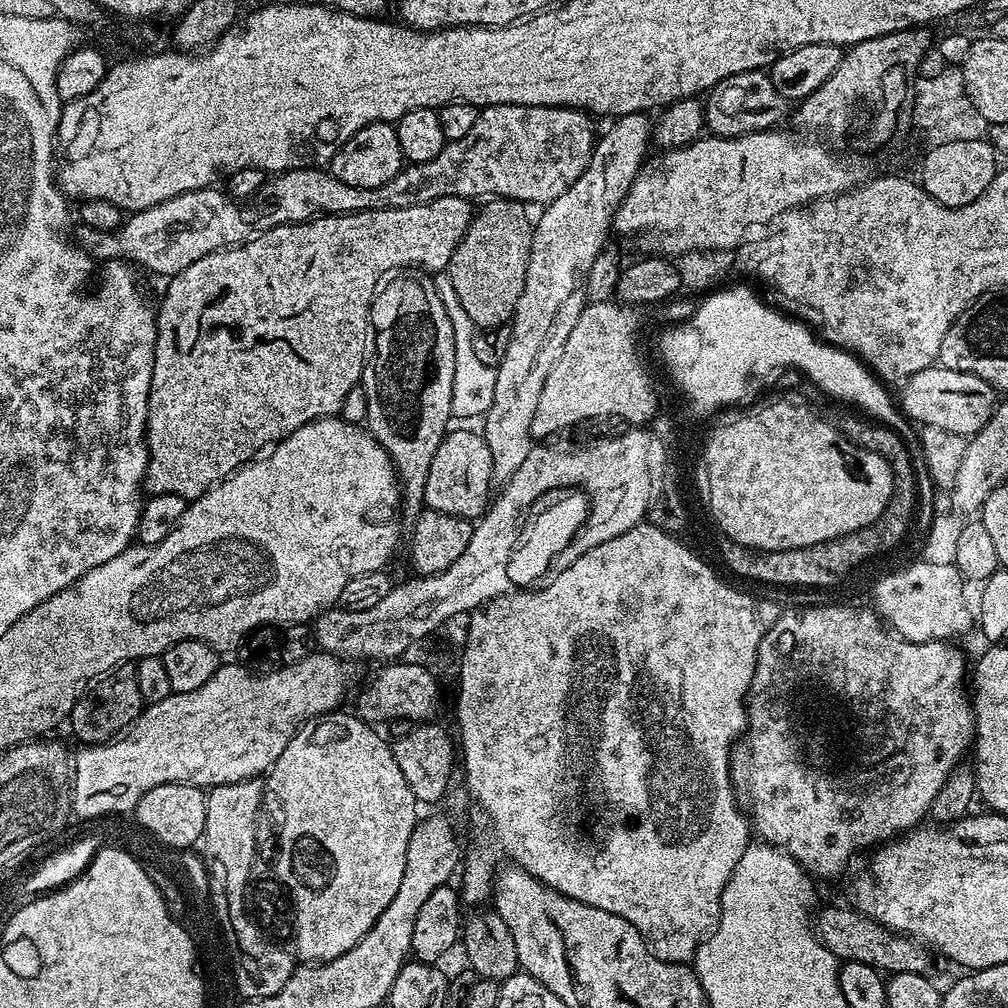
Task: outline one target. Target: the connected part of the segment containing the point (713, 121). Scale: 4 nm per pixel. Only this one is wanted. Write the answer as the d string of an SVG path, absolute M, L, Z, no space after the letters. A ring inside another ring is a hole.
M767 71L743 72L734 74L730 78L720 80L707 93L704 105L704 127L714 136L745 136L751 132L766 132L775 129L784 120L784 115L789 115L790 101L778 94L771 75Z

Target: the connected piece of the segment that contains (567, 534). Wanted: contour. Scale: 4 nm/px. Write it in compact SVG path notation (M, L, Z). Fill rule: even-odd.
M556 488L554 491L548 492L547 495L540 496L535 501L530 510L531 514L527 517L524 524L525 532L517 541L516 548L512 551L510 563L507 566L507 574L510 577L513 587L530 588L540 582L538 580L549 570L556 556L563 549L565 551L571 545L574 534L584 524L588 516L589 507L588 497L579 489Z

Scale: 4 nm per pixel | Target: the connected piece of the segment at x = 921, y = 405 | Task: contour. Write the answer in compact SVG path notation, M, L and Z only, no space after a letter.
M939 364L920 370L918 374L909 376L903 385L904 392L900 394L900 405L904 415L920 426L932 425L941 427L951 433L970 438L980 432L982 426L993 416L993 410L998 403L998 393L984 379L977 375L966 374L964 371L950 370Z

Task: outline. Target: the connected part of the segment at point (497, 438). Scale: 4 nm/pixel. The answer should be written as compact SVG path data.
M642 112L617 116L605 132L599 133L596 145L592 147L592 157L586 170L566 190L566 194L558 194L554 202L550 202L543 209L544 212L534 220L532 229L532 245L530 246L530 262L526 266L526 282L522 286L522 298L518 298L516 313L512 315L510 325L509 346L505 357L502 358L496 369L494 382L494 402L490 402L490 410L482 417L482 435L486 446L490 446L492 459L492 478L497 485L503 486L508 479L526 462L526 454L534 447L532 423L534 422L534 409L538 407L538 398L542 394L542 386L546 386L546 374L554 370L554 362L558 362L558 354L562 354L562 346L566 346L566 338L570 338L570 330L574 330L574 322L582 314L586 303L586 285L590 266L594 266L594 258L605 251L608 240L608 231L614 228L616 211L626 198L634 178L644 165L649 155L652 138L653 121Z

